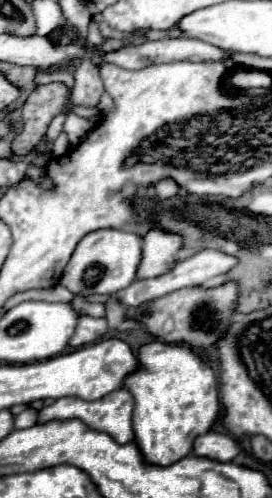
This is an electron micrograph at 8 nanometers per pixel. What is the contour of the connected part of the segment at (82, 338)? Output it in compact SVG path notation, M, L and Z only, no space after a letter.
M81 316L79 318L79 324L77 324L77 330L71 338L71 346L73 348L81 348L85 344L91 344L91 342L97 342L105 336L107 332L107 320L105 318L91 318L91 316Z

